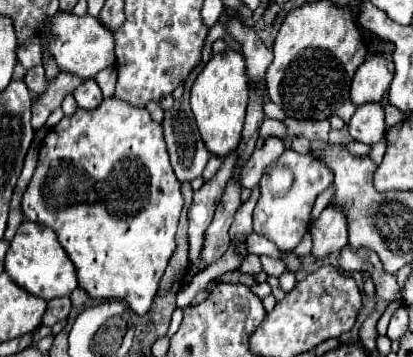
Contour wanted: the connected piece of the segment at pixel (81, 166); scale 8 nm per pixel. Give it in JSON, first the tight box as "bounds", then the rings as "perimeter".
{"bounds":[21,99,183,315],"perimeter":[[[103,99],[103,103],[93,109],[77,109],[75,115],[71,117],[63,117],[55,127],[49,129],[49,133],[45,135],[41,149],[39,149],[39,161],[37,161],[37,169],[25,189],[25,195],[21,199],[21,209],[25,219],[35,221],[35,223],[43,223],[49,225],[57,237],[59,243],[63,245],[65,253],[69,255],[71,263],[77,269],[77,281],[79,281],[79,289],[83,289],[89,297],[93,299],[117,299],[117,301],[125,301],[133,313],[137,315],[145,315],[151,309],[153,297],[159,289],[159,281],[165,273],[165,267],[169,263],[169,257],[173,255],[175,249],[175,231],[177,231],[177,223],[179,223],[179,213],[183,207],[183,197],[181,197],[181,183],[177,181],[173,167],[169,163],[169,155],[167,155],[167,147],[163,141],[163,127],[159,123],[155,123],[151,119],[151,115],[145,109],[137,109],[133,105],[129,105],[127,101],[121,99]]]}

